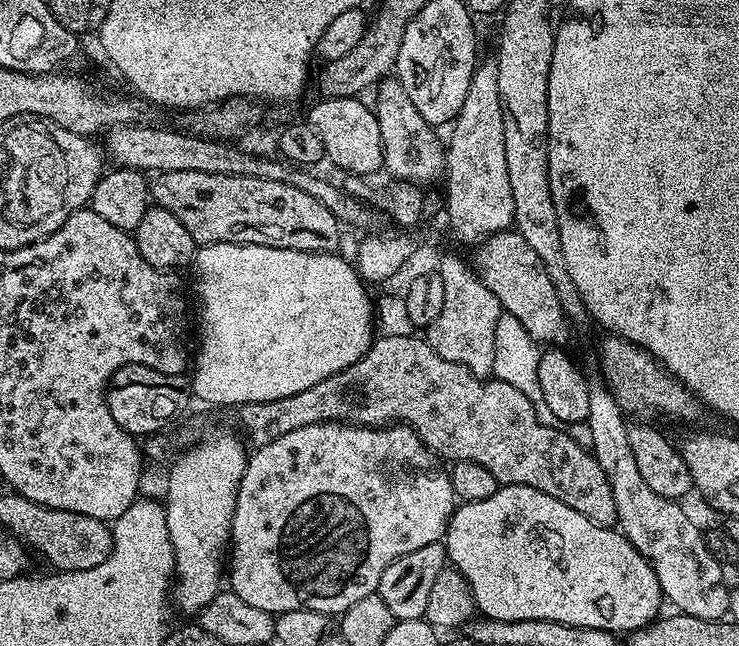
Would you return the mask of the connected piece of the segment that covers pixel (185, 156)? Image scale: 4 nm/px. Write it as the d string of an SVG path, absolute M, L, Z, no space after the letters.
M148 122L124 124L121 128L108 129L103 137L103 140L105 140L104 144L102 143L102 148L106 153L107 159L113 165L133 168L145 174L159 174L161 172L173 172L174 170L198 170L198 174L253 176L254 178L266 178L270 182L282 182L283 184L294 186L298 190L306 190L306 194L310 194L310 198L318 198L318 202L322 202L322 206L326 206L326 210L330 210L330 214L334 214L334 218L340 221L341 225L348 226L348 224L353 224L356 228L368 228L372 224L374 212L371 207L359 200L359 198L343 192L337 186L330 186L329 182L314 178L314 175L308 172L307 167L290 164L283 158L271 160L268 156L255 156L254 153L247 152L244 148L239 148L239 143L236 142L207 140L201 136L192 136L188 132L181 132L175 127L172 128L151 128Z

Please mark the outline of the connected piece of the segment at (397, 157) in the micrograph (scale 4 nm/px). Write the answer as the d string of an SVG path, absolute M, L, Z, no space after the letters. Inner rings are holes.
M389 74L375 85L376 114L378 129L381 131L382 150L384 151L383 171L398 180L409 180L421 186L432 184L445 175L445 145L436 137L437 129L410 102L406 90L402 90L402 82L395 75Z

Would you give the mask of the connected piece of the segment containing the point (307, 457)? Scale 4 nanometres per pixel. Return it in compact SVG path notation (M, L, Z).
M327 420L321 424L298 426L298 430L290 430L290 434L274 438L274 442L261 444L255 451L256 453L253 451L249 455L248 465L242 474L236 495L230 541L230 588L238 594L238 598L242 598L242 602L247 602L249 606L258 606L258 610L279 614L305 608L325 614L344 613L347 608L354 606L354 602L358 602L358 598L371 596L379 589L382 570L386 570L390 562L402 558L402 554L410 554L410 550L443 541L450 518L458 507L454 486L448 477L449 469L438 462L436 453L430 451L424 445L424 439L407 424L393 423L391 426L365 428Z

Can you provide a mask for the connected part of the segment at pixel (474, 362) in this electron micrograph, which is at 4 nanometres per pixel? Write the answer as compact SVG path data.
M441 255L438 269L442 278L442 314L426 329L428 345L442 354L446 362L466 366L476 376L492 376L494 366L494 330L498 327L498 318L502 309L498 298L490 294L487 286L476 275L476 269L460 256Z

